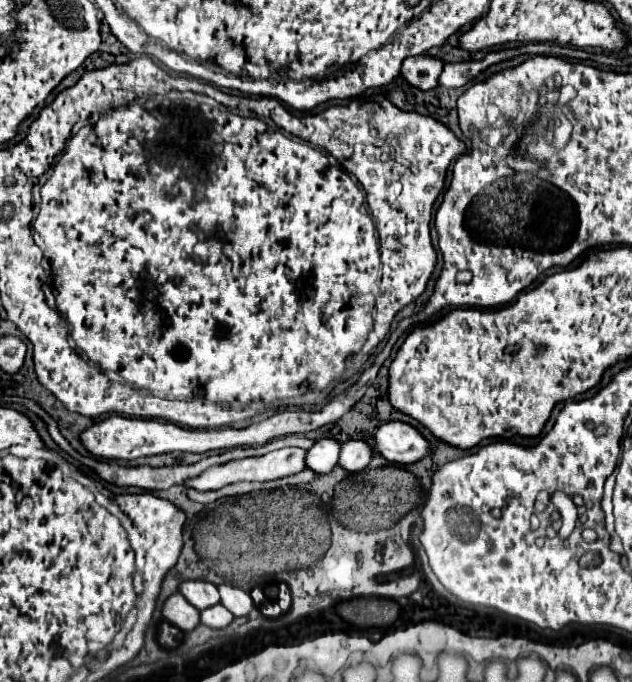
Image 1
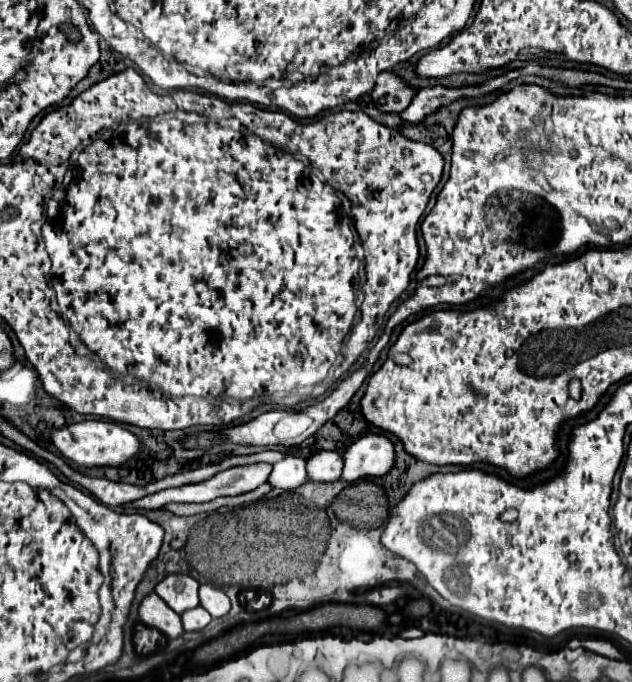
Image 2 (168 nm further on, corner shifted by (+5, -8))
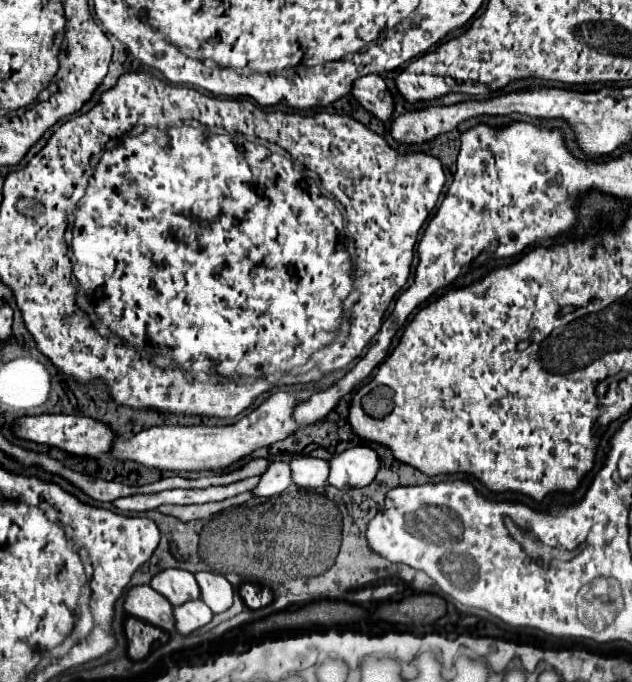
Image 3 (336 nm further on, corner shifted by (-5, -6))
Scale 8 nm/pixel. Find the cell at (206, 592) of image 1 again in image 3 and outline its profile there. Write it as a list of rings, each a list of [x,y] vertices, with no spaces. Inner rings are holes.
[[[168,568],[168,570],[158,572],[156,576],[152,576],[150,586],[174,606],[200,598],[200,590],[196,586],[194,574],[186,570],[178,570],[178,568]]]

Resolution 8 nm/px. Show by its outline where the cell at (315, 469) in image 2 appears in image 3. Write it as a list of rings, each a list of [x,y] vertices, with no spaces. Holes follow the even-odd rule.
[[[302,456],[302,458],[294,458],[290,462],[290,466],[292,466],[292,482],[298,488],[316,490],[326,484],[326,478],[328,478],[328,462],[326,460]]]

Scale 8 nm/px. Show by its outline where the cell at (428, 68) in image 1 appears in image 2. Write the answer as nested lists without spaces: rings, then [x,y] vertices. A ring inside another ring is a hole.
[[[382,72],[376,80],[376,88],[372,90],[372,98],[384,112],[402,112],[416,92],[418,90],[404,82],[398,74]]]

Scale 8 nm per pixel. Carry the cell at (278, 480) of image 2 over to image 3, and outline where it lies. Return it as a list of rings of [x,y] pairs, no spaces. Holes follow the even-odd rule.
[[[272,462],[260,476],[260,482],[252,490],[256,498],[270,498],[282,494],[290,486],[290,466],[286,462]]]

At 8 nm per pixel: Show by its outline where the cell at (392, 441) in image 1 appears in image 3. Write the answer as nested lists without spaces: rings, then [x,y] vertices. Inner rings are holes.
[[[354,446],[330,460],[328,486],[352,490],[368,486],[380,468],[378,454],[370,446]]]

